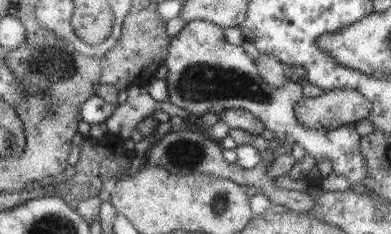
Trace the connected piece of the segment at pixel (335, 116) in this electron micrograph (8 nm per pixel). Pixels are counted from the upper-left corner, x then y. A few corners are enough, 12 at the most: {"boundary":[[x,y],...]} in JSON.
{"boundary":[[335,88],[294,107],[301,126],[335,131],[370,114],[358,91]]}

